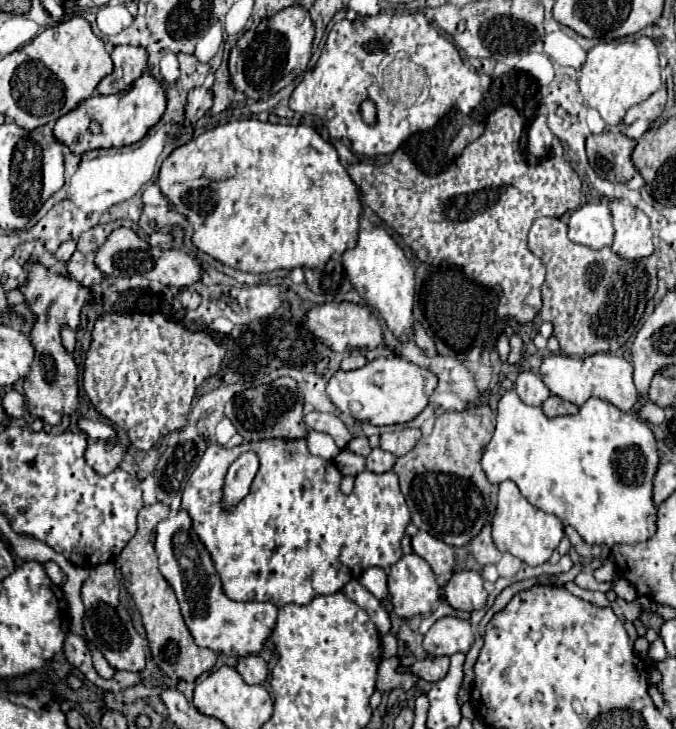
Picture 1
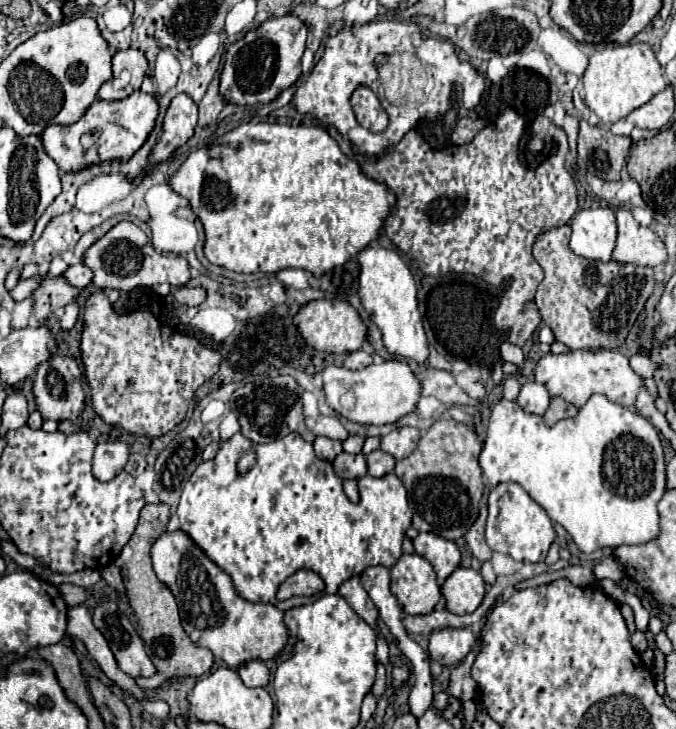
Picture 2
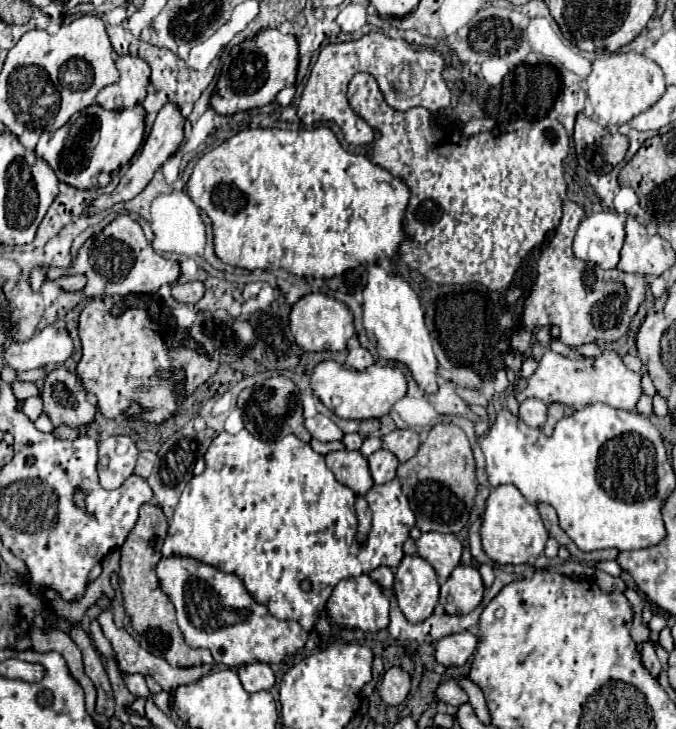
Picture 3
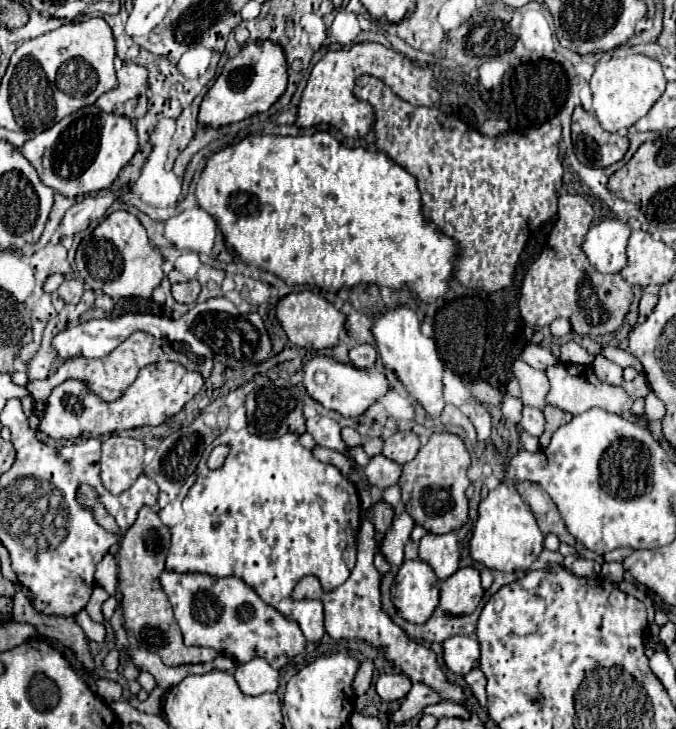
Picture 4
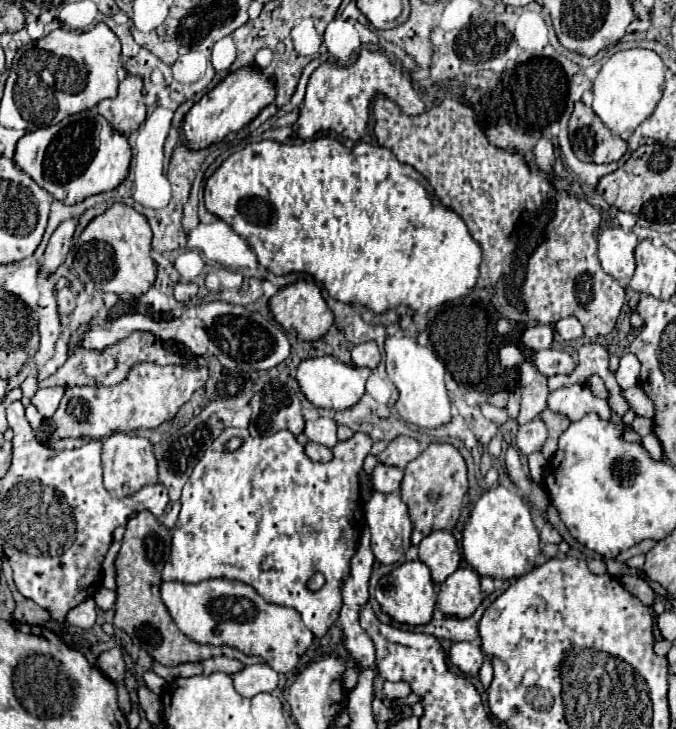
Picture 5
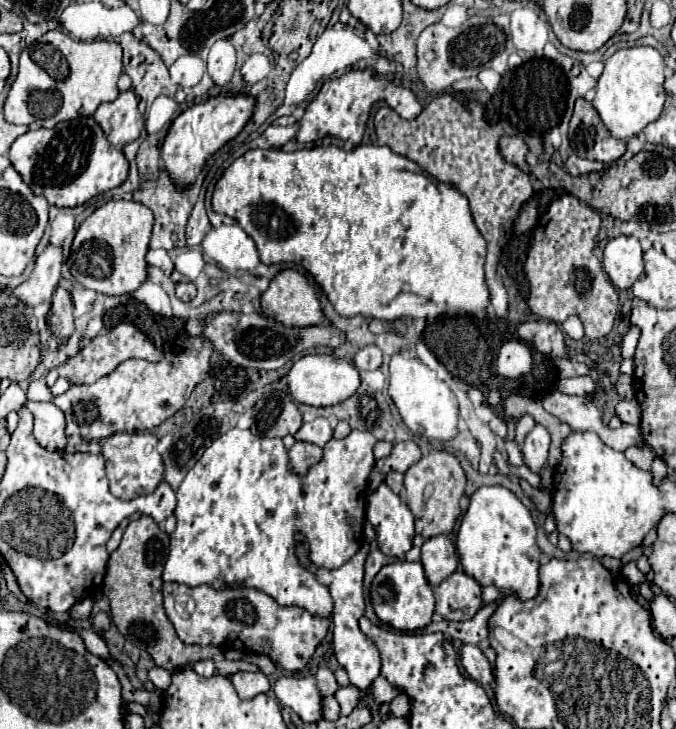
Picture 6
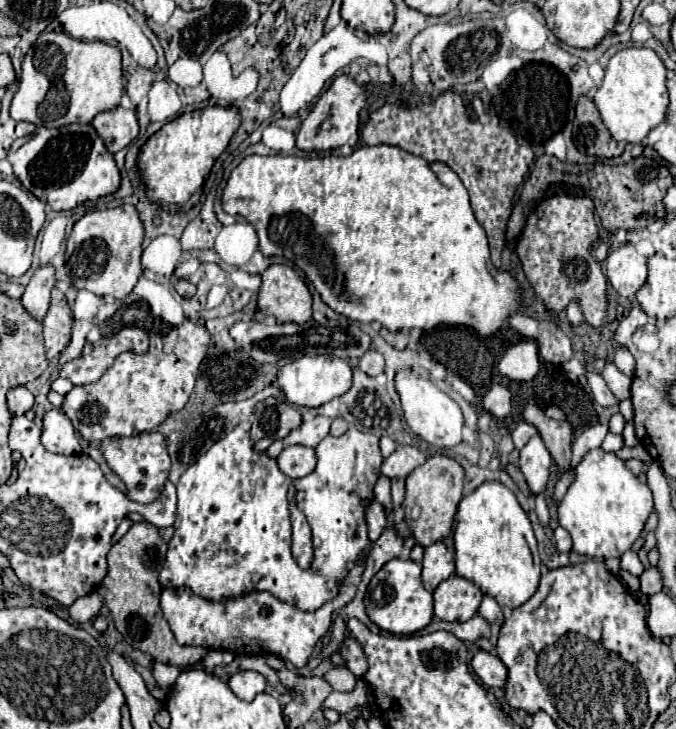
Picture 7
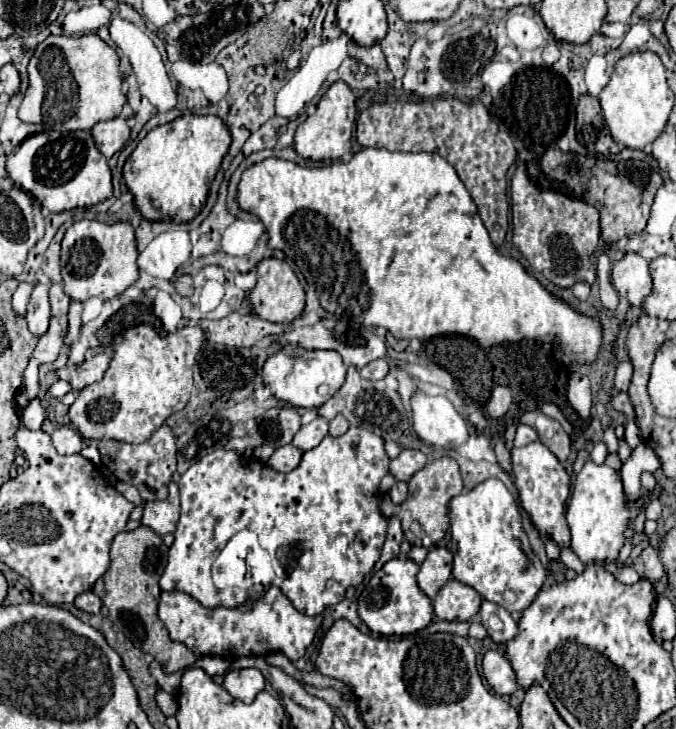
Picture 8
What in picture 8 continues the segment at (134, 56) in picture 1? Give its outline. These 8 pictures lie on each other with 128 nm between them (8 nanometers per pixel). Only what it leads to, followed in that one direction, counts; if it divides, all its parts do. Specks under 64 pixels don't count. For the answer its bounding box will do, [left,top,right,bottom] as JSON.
[90,116,130,158]

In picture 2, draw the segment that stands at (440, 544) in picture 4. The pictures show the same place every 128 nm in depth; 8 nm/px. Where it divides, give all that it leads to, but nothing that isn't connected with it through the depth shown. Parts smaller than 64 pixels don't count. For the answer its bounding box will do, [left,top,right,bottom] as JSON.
[414,532,460,584]

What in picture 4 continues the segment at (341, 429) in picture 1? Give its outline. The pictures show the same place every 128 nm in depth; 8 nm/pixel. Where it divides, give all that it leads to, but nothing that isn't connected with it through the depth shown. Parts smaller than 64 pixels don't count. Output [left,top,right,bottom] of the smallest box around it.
[306,416,346,452]

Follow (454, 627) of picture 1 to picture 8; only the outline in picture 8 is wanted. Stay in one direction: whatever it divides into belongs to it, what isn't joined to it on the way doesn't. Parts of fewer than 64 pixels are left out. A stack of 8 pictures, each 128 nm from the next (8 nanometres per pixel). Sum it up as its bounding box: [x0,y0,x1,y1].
[482,650,518,696]

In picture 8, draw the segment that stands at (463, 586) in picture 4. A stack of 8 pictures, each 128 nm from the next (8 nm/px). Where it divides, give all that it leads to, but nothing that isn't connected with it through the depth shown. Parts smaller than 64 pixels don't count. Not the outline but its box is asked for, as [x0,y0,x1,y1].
[432,578,482,622]

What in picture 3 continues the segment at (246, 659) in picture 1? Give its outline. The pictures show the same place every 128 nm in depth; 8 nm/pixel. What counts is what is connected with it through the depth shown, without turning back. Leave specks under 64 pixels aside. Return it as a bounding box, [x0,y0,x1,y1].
[238,662,274,692]

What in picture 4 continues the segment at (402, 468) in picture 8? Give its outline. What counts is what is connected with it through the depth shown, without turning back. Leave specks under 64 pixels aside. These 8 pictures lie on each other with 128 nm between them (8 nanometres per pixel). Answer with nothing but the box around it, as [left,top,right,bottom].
[382,432,420,464]

